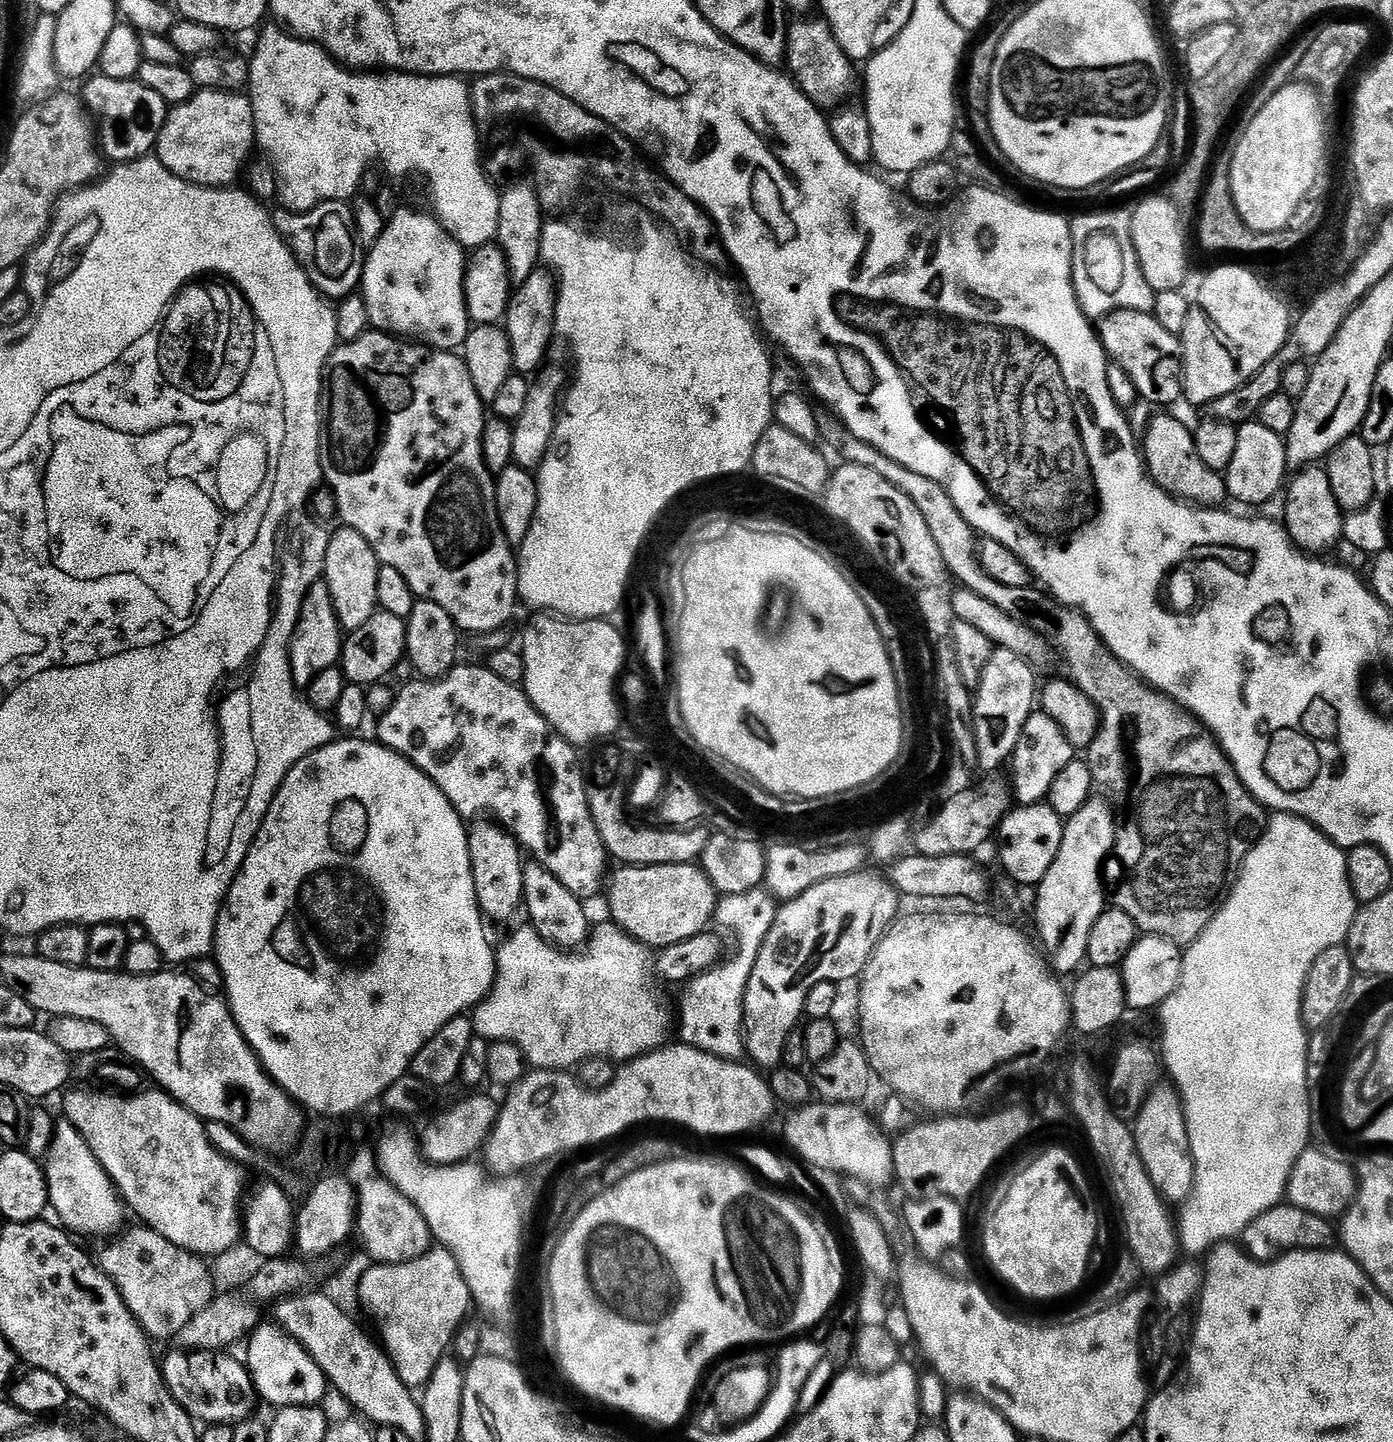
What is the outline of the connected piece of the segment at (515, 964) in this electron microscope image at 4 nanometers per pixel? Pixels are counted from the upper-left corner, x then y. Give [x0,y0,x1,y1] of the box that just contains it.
[470,922,665,1070]

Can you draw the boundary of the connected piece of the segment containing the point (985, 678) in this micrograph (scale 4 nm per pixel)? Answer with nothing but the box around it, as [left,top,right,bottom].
[973,647,1038,771]

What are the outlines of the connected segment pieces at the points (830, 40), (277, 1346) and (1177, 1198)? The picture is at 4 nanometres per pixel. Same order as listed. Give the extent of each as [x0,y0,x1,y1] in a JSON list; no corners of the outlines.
[[782,18,854,110],[246,1324,330,1406],[1134,1087,1196,1203]]

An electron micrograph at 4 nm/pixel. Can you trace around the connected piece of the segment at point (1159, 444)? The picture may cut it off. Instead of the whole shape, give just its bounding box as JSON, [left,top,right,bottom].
[1142,416,1229,508]

